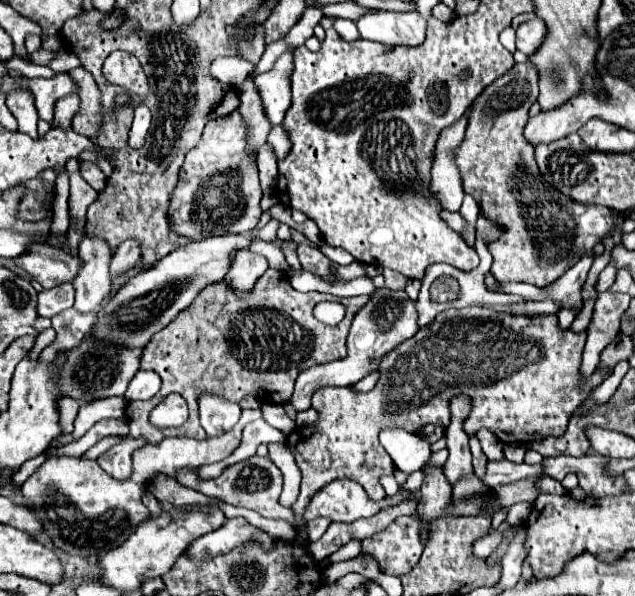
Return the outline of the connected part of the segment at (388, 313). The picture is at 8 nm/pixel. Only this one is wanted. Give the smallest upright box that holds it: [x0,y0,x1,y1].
[291,288,417,412]

